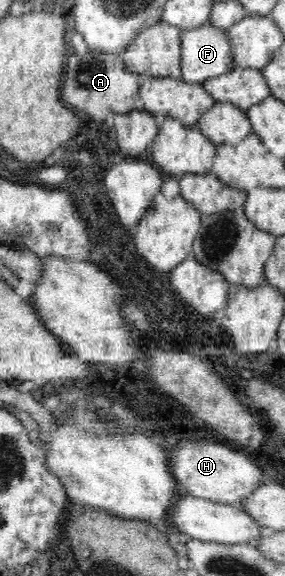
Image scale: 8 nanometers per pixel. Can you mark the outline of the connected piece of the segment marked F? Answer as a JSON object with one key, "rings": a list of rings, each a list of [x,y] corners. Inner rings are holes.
{"rings":[[[206,21],[198,27],[183,30],[181,78],[200,83],[218,77],[236,66],[227,30]]]}

